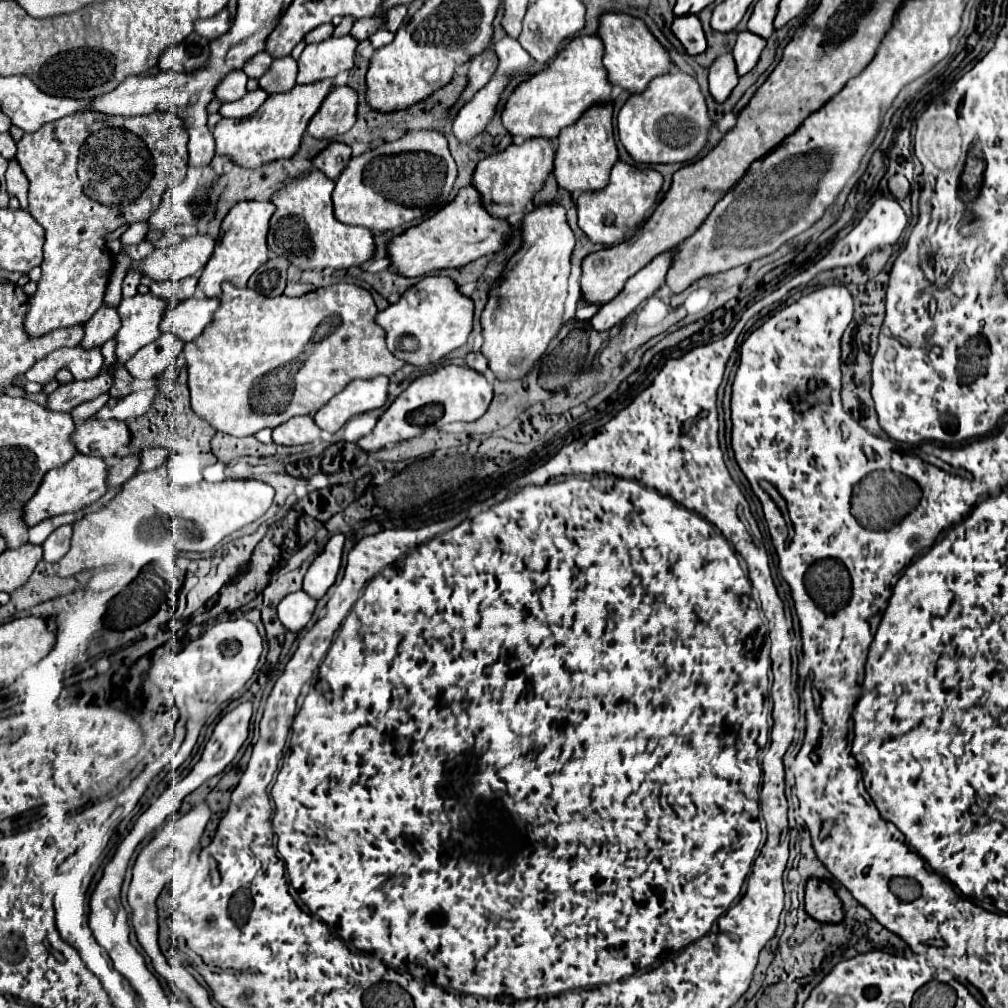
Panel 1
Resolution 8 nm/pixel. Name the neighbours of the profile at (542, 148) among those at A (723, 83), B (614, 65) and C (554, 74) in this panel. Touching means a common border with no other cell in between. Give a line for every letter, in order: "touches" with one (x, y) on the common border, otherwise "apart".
A: apart
B: apart
C: touches (541, 137)

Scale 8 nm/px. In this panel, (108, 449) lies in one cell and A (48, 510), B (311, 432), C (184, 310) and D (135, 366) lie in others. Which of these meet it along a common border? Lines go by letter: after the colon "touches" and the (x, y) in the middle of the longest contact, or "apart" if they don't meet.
A: touches (91, 454)
B: apart
C: apart
D: apart

